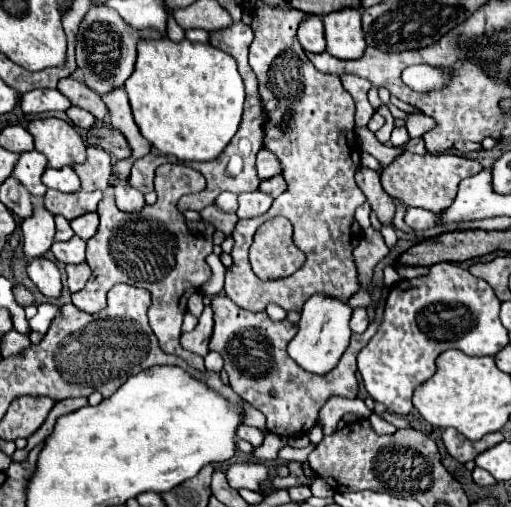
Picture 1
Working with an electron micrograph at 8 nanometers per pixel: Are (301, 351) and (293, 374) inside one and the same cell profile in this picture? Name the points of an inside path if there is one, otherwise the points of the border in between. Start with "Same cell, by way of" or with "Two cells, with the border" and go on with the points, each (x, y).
Two cells, with the border (298, 324), (298, 333), (287, 347), (290, 358), (297, 362), (298, 366), (301, 366), (308, 372), (322, 375), (335, 368), (340, 358)

